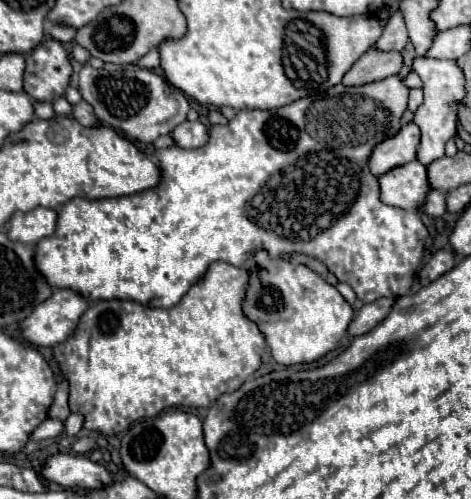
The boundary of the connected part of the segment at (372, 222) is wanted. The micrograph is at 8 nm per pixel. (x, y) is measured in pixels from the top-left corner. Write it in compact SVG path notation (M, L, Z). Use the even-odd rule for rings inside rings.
M389 76L385 80L379 82L371 82L365 86L333 86L329 88L325 94L321 96L311 96L311 98L301 98L293 104L287 104L279 110L241 110L237 112L237 116L227 124L227 126L213 126L209 128L209 142L203 148L195 148L195 150L183 150L179 146L171 146L171 148L163 148L157 150L157 160L159 160L159 168L161 168L161 182L151 190L139 192L139 194L131 194L131 196L117 196L117 198L101 198L101 200L83 200L83 198L73 198L69 200L57 214L57 228L55 234L39 240L35 244L35 264L37 270L45 276L45 280L49 280L51 288L69 288L77 294L81 294L87 302L95 302L95 300L133 300L139 304L145 304L149 308L171 308L175 306L185 292L191 288L191 284L195 284L203 272L207 270L207 266L215 260L223 260L227 264L233 266L241 266L255 250L265 248L273 258L277 256L285 256L285 254L293 254L293 252L303 252L307 256L313 256L317 260L321 260L341 282L347 282L359 300L363 302L375 302L377 298L383 296L397 296L397 294L409 294L411 282L421 266L421 258L423 258L423 246L425 246L425 238L427 238L427 228L421 222L417 212L409 212L403 208L395 208L395 206L387 206L379 200L379 184L377 178L369 172L367 168L367 158L373 150L375 144L379 144L381 140L397 134L399 130L399 118L407 108L407 98L409 98L409 88L403 86L399 76ZM309 104L311 104L311 126L313 132L307 132L307 122L309 122Z

